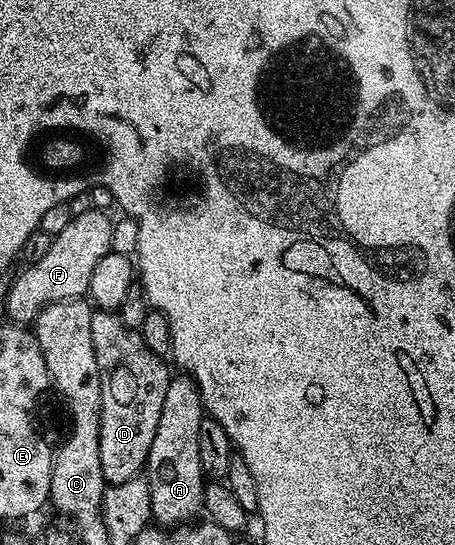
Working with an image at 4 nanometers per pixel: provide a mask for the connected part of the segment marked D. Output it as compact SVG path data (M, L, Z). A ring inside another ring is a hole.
M93 311L90 338L94 338L94 358L98 358L102 386L98 454L104 483L109 486L128 482L145 471L170 371L164 365L165 357L154 354L139 331L128 329L115 311Z

